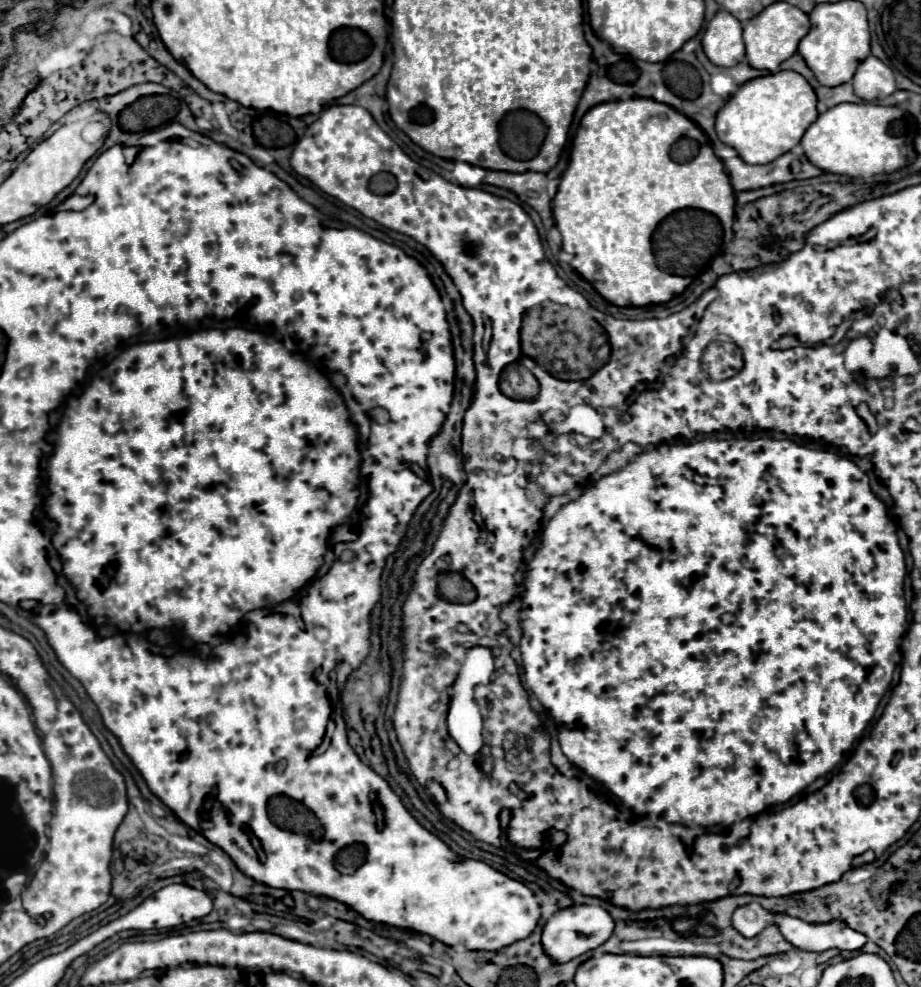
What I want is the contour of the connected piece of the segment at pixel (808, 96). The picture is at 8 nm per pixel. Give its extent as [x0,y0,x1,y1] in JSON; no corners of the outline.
[716,70,816,164]

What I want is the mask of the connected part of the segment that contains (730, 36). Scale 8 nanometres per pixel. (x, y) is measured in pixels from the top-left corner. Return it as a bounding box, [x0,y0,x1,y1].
[702,10,744,66]

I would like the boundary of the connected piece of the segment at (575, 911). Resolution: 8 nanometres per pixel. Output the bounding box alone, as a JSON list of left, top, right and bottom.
[542,906,614,962]

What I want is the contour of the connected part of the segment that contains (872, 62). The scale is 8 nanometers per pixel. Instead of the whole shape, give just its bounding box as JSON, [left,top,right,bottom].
[852,56,896,102]

